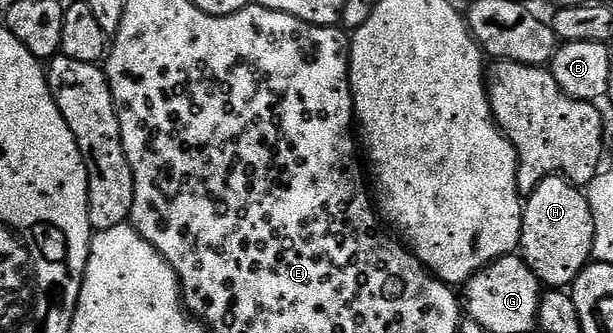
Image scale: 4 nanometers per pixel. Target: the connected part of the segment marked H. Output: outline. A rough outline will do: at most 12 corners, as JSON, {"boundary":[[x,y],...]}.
{"boundary":[[550,175],[522,209],[523,261],[566,289],[593,256],[587,192]]}

